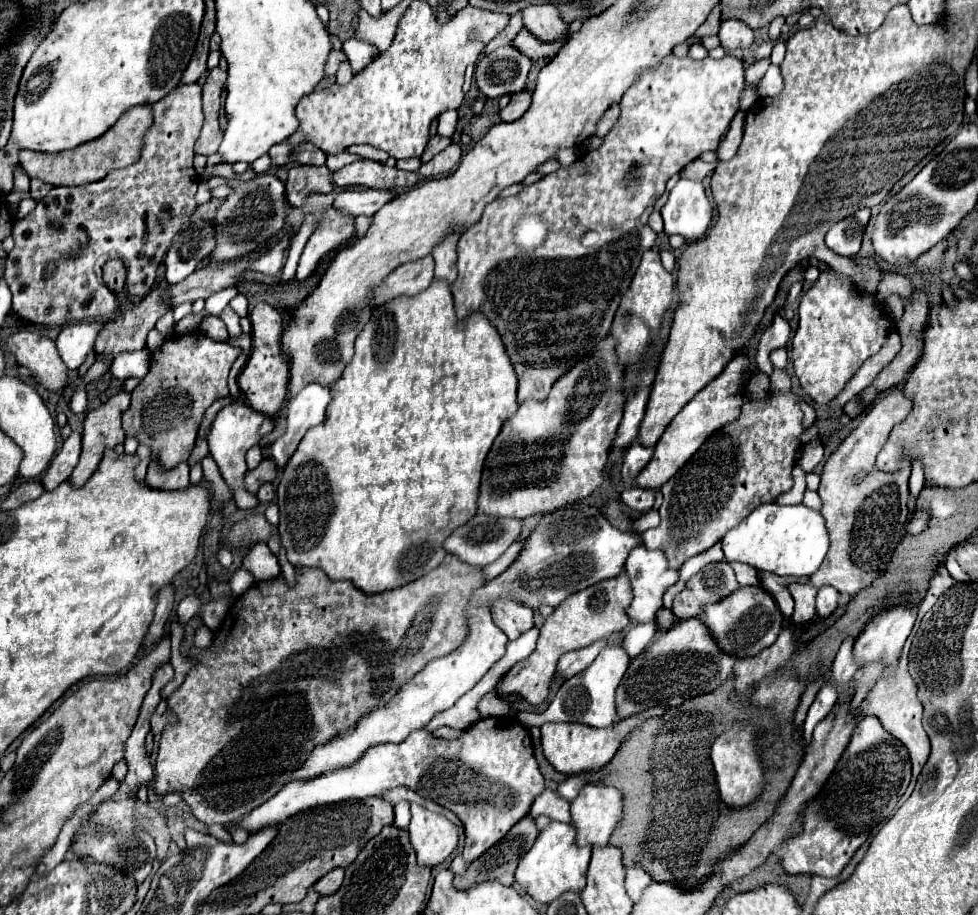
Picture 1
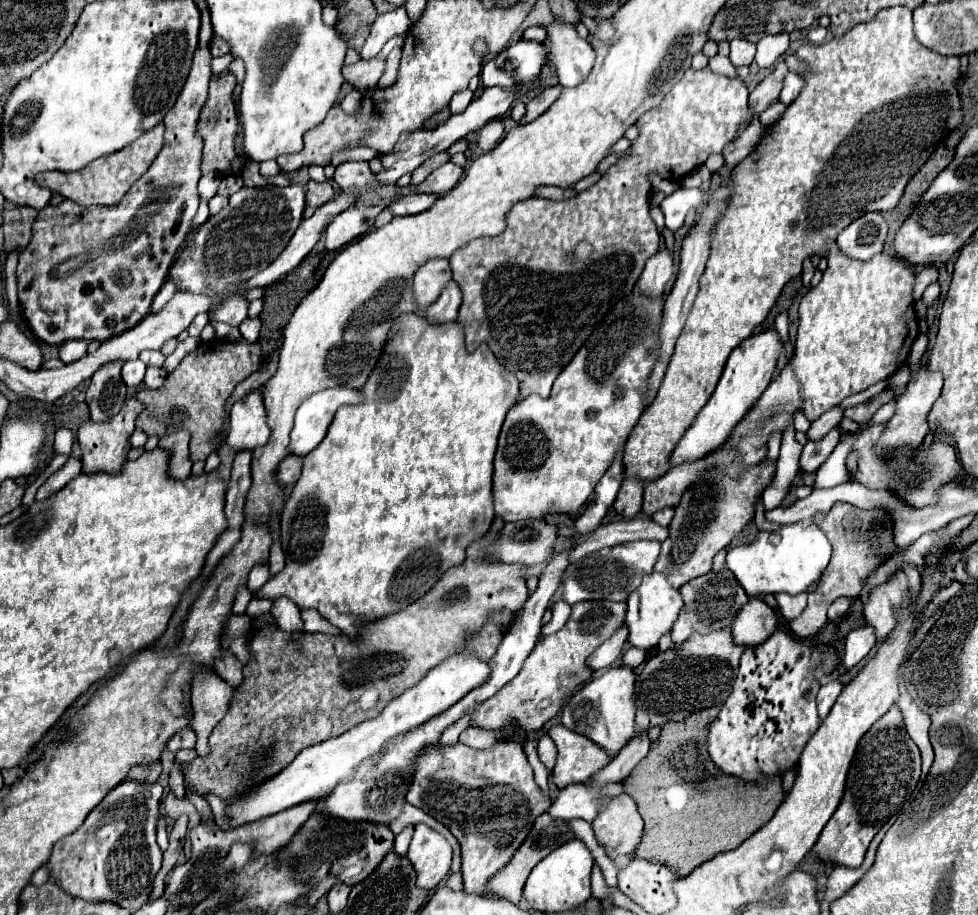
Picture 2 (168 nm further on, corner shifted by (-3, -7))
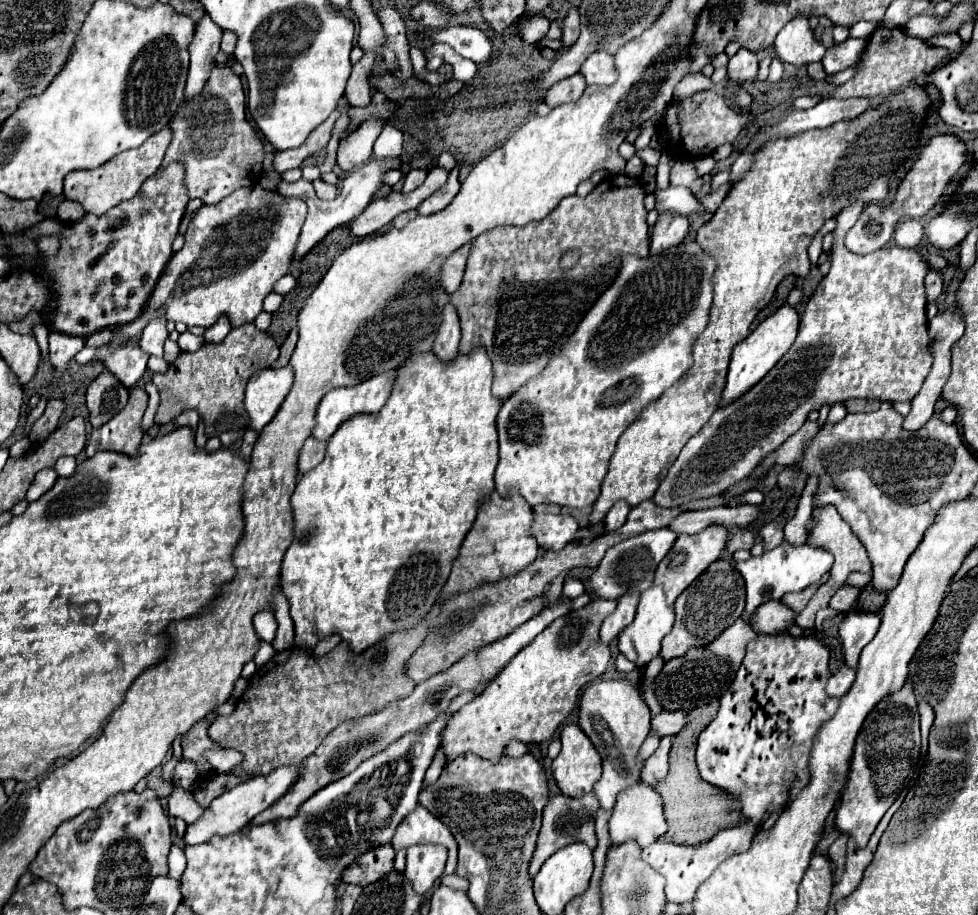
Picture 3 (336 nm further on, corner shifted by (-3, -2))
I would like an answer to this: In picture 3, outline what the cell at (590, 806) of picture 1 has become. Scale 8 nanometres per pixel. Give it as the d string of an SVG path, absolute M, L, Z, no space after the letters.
M644 782L634 784L632 788L626 788L626 792L620 792L612 818L608 822L608 832L610 832L610 842L614 846L624 844L626 840L636 840L638 846L648 846L654 844L664 832L666 832L666 820L662 814L662 798L656 790L652 790L652 786L646 786Z

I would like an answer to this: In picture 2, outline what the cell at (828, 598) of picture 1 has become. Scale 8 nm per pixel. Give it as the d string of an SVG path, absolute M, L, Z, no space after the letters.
M840 597L840 599L836 599L836 601L830 605L830 609L828 609L828 619L830 619L830 621L840 619L842 615L846 615L848 607L850 607L850 599L848 599L848 597Z

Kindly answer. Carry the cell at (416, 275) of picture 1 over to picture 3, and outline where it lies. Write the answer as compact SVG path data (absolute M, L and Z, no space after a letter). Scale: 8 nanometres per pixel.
M464 244L462 248L458 248L458 252L452 252L452 256L448 256L448 260L444 260L444 264L440 268L440 286L448 294L454 294L462 282L466 258L468 258L468 250L470 250L468 246L470 244Z

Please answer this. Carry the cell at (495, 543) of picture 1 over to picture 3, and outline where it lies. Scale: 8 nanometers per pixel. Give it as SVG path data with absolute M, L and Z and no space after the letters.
M534 514L532 522L532 536L538 542L540 550L558 552L562 550L568 540L574 536L578 524L572 516L564 514Z

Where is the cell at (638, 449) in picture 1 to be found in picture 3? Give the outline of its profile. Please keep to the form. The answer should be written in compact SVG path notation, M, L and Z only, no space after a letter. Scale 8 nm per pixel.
M618 500L612 508L610 508L610 512L606 514L606 518L604 518L604 524L606 524L606 530L618 530L624 522L626 522L626 516L628 516L628 512L630 512L630 506L628 506L628 502L624 502L624 500Z

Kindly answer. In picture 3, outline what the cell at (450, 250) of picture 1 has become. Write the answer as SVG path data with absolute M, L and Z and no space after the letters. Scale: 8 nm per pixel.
M448 302L444 306L442 324L438 328L438 334L436 334L432 350L440 360L448 362L458 354L458 342L460 342L460 320L458 320L456 308Z

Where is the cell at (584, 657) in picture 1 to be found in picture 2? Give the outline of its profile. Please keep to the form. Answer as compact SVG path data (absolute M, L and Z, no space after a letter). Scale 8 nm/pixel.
M622 625L612 637L608 637L590 657L588 657L588 667L592 671L598 671L598 669L606 669L610 667L612 663L618 661L620 653L622 653L622 647L624 647L624 641L628 637L628 627Z

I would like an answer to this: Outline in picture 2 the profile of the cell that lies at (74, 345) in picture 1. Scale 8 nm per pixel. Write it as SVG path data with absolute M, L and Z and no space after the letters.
M66 341L64 345L58 347L58 353L60 353L60 359L64 363L74 363L78 361L80 357L84 357L86 353L86 343L84 341Z

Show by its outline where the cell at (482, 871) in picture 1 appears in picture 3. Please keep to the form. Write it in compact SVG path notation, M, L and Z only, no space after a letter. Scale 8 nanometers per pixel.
M558 794L554 796L546 808L544 808L544 814L542 814L542 828L540 828L540 834L538 834L538 842L536 842L536 850L532 854L532 860L528 864L528 876L536 876L540 866L560 848L564 848L564 832L572 832L572 840L576 840L576 832L578 834L578 840L588 844L590 848L596 848L596 834L594 834L594 810L598 806L598 800L594 794L586 794L586 796L580 796L580 798L570 798L570 796L564 796L564 794Z

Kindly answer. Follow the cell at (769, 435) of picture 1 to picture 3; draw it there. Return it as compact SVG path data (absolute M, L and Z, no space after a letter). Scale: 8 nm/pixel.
M710 524L704 530L696 532L696 534L678 534L672 550L666 554L666 558L658 564L656 568L656 578L654 584L662 584L666 590L666 598L670 604L674 604L674 600L712 564L720 558L724 546L728 540L728 530L720 524Z

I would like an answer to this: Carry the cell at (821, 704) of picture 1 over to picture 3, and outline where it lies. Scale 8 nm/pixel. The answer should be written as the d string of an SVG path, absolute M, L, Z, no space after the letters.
M844 664L836 674L832 674L832 676L828 678L826 694L828 694L830 698L840 698L840 696L844 696L844 694L848 692L848 688L852 686L854 678L856 678L856 672L854 672L850 666Z

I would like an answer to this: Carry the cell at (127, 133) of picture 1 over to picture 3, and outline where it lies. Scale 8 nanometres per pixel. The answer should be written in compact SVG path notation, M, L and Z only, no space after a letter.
M164 126L160 132L156 132L156 136L150 136L142 146L122 152L120 156L114 156L112 160L104 162L102 166L98 166L94 170L74 170L74 172L70 172L64 178L64 196L68 200L80 202L86 212L92 212L96 216L104 214L106 210L120 204L122 200L128 200L128 198L136 196L142 182L160 168L170 140L172 140L172 130L170 130L170 126Z

